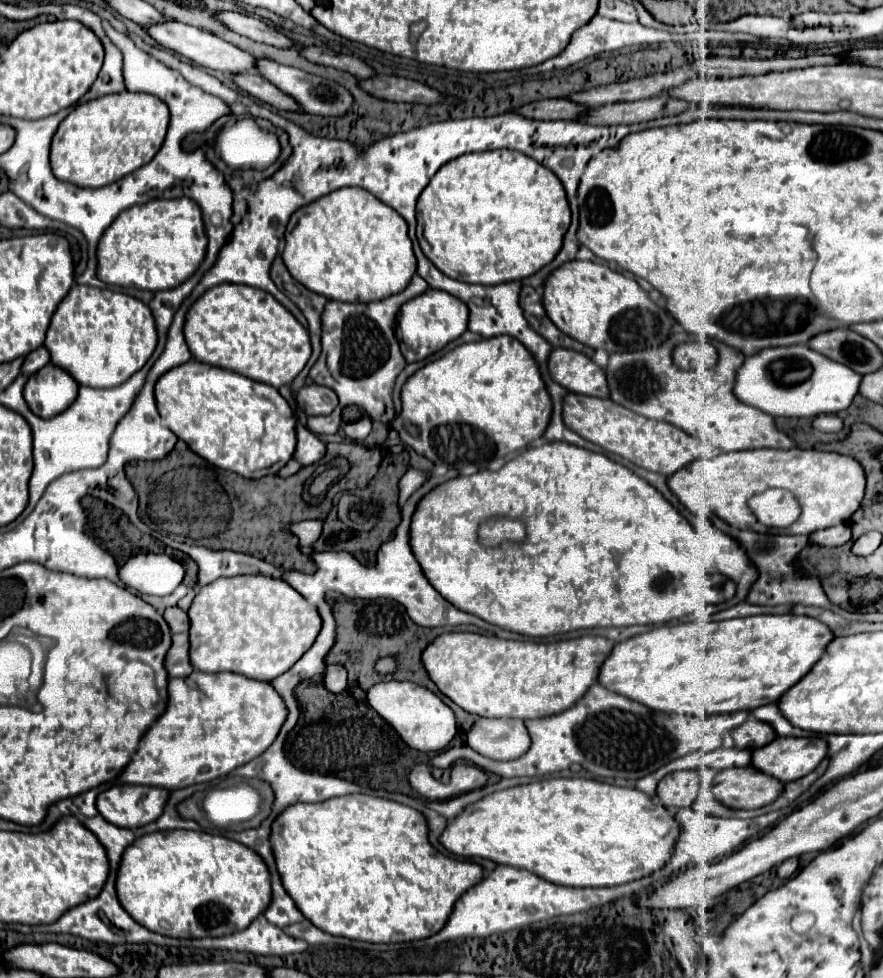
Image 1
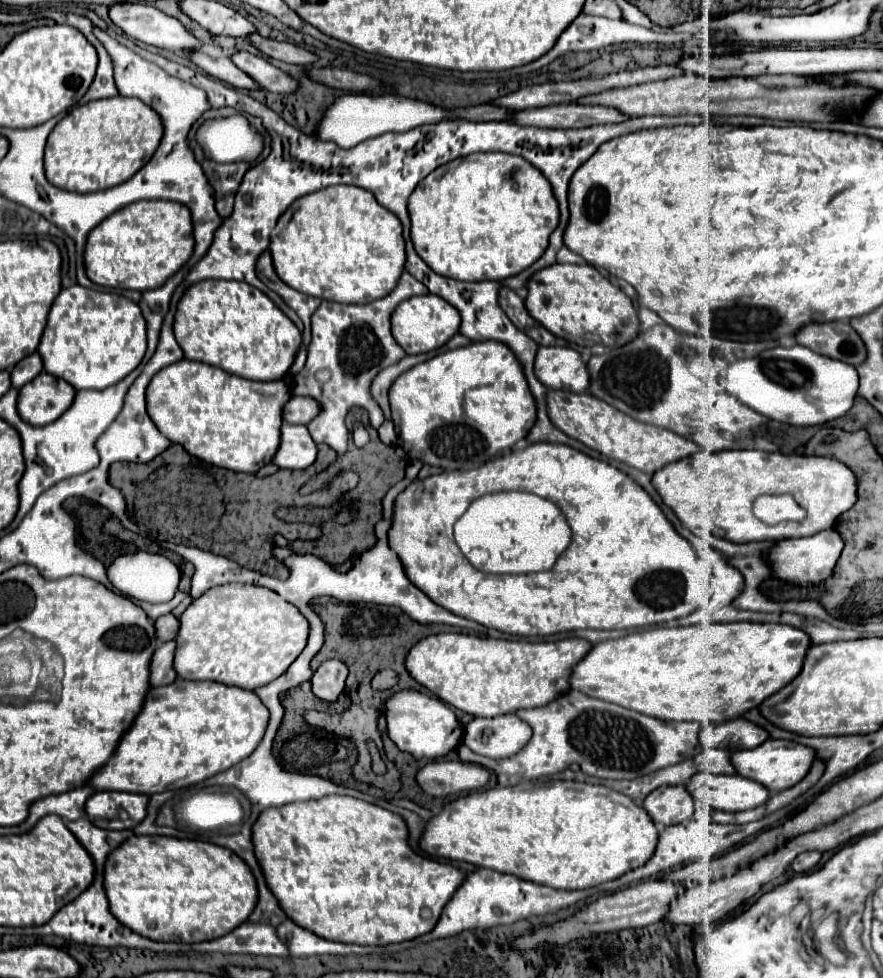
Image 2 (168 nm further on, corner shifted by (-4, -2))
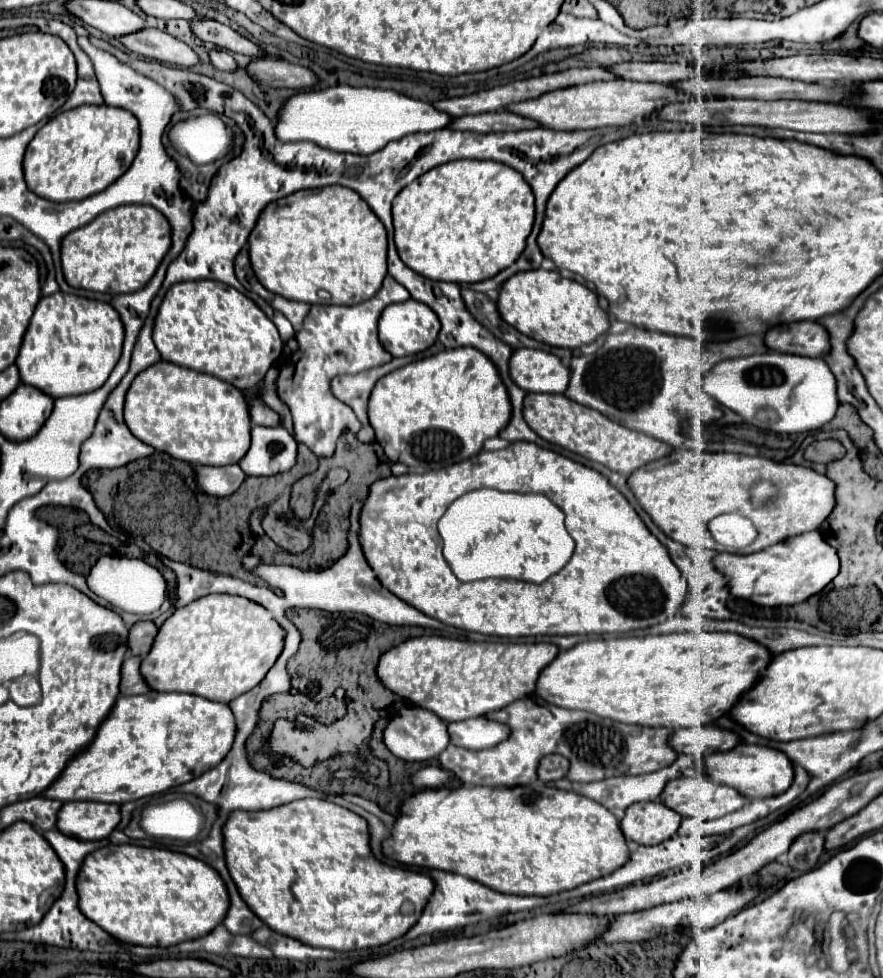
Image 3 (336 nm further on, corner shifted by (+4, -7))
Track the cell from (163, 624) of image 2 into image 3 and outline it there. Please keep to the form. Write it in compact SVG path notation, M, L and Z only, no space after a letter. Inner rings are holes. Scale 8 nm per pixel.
M136 622L130 626L128 632L128 650L134 656L144 656L152 648L152 640L156 636L158 628L152 622Z

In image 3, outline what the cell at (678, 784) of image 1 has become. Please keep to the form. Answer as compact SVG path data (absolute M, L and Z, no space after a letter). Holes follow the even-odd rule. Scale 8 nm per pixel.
M640 802L628 806L620 820L620 830L628 842L640 846L656 846L672 838L682 822L682 816L662 802Z

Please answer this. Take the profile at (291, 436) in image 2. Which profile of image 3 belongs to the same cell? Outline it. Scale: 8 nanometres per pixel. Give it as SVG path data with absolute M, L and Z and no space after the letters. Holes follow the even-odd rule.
M252 426L250 450L240 458L238 466L248 476L274 476L294 466L296 448L296 440L284 426Z

